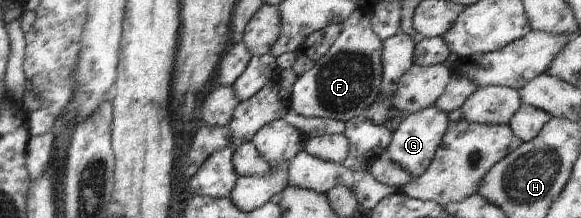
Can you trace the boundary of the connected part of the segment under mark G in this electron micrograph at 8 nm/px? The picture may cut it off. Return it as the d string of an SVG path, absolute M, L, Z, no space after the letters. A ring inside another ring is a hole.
M434 105L420 112L409 113L402 118L397 130L392 133L392 140L388 145L385 156L388 160L392 160L394 164L398 164L402 170L406 169L410 176L414 176L414 178L423 176L425 169L432 162L442 138L444 138L444 133L448 130L449 122L448 113L438 110Z

